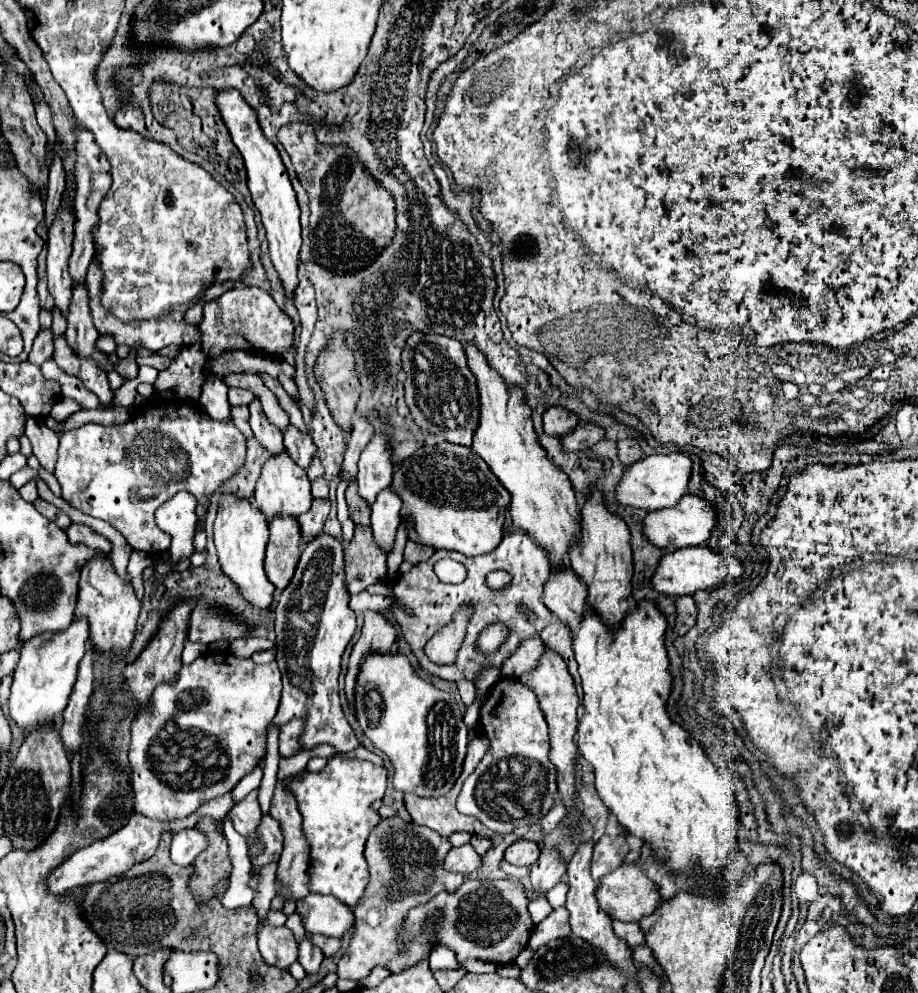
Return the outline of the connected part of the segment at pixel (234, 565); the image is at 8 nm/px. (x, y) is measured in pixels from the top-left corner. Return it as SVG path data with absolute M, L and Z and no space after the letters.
M222 497L218 517L214 523L214 545L222 573L238 587L240 595L256 609L270 609L274 603L274 585L264 577L264 549L268 541L268 521L254 507L252 501L240 501L236 497Z

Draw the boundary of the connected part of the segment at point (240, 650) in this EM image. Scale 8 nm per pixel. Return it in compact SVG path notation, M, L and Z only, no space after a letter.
M246 637L246 639L234 639L230 645L230 651L236 653L236 657L250 657L254 651L264 651L270 649L272 641L260 639L260 637Z

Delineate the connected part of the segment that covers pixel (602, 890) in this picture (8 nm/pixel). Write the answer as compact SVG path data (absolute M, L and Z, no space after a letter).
M626 863L600 879L596 899L598 905L618 921L640 921L644 917L644 905L646 915L654 913L658 907L658 891L654 883L642 875L638 865Z

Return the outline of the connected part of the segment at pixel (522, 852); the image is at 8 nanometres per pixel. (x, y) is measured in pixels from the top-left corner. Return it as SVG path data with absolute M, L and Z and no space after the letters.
M518 839L516 843L512 843L506 853L504 853L504 859L512 865L518 865L518 867L530 867L536 863L536 857L540 855L540 845L534 843L534 841L528 841L528 839Z

